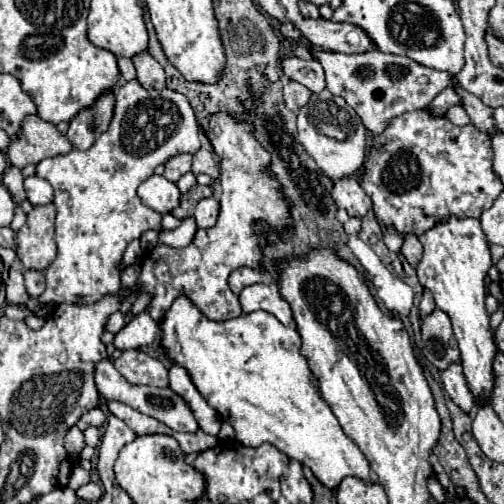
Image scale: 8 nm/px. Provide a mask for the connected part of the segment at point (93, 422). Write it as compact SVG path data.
M92 408L92 410L88 410L88 412L84 412L82 414L82 418L78 420L78 428L80 430L86 430L88 426L102 426L104 424L104 412L100 410L100 408Z

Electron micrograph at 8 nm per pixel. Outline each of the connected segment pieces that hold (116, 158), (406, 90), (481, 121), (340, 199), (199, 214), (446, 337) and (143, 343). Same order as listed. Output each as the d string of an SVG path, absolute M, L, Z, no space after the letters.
M132 80L132 82L126 82L124 86L120 86L116 92L116 106L114 106L114 118L112 118L112 124L110 128L94 142L92 148L88 150L72 150L60 158L46 158L44 162L40 162L36 166L36 176L42 176L44 180L48 180L54 188L54 206L56 206L56 244L58 244L58 256L54 258L54 262L44 270L44 276L46 276L46 290L44 294L38 298L40 304L62 304L62 302L96 302L96 298L102 298L104 294L116 294L120 290L120 272L118 272L118 262L122 260L122 254L128 246L130 240L134 238L140 238L142 232L146 230L156 230L156 232L162 232L162 214L144 206L140 202L140 198L136 196L136 188L148 178L154 174L154 168L158 164L166 164L168 158L180 154L180 152L190 152L190 154L196 154L200 150L200 126L198 126L198 120L194 116L194 110L190 106L190 102L180 94L180 92L174 92L174 90L168 90L168 88L162 88L162 90L144 90L140 86L138 80Z
M310 48L310 52L326 72L328 90L334 96L342 96L348 102L348 106L356 110L356 114L372 134L380 134L388 118L428 108L430 102L436 98L436 94L442 92L446 86L452 86L454 82L454 78L448 72L438 72L410 58L384 54L380 50L364 54L340 54Z
M458 84L454 86L454 90L458 92L458 96L460 96L460 100L462 100L462 108L468 112L472 124L474 124L478 130L482 130L482 132L492 134L492 130L496 130L494 120L492 120L492 108L486 106L486 104L484 104L480 98L476 98L474 94L466 92L466 90L464 90L462 86L458 86Z
M354 178L336 180L334 188L332 188L332 198L334 198L336 206L344 208L350 216L362 218L372 208L370 196L362 190L358 180L354 180Z
M214 198L200 200L196 206L196 212L194 212L198 228L212 228L218 218L218 208L220 208L220 204Z
M434 310L422 318L422 344L424 356L438 370L446 370L450 364L460 360L460 350L448 316L442 310Z
M144 310L140 316L132 318L132 322L128 326L124 326L116 338L114 338L114 346L118 350L130 350L130 348L146 348L156 340L158 334L158 324L148 316L148 312Z

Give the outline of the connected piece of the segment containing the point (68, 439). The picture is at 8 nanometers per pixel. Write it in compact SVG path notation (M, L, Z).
M72 426L68 430L68 434L64 436L64 448L66 448L66 452L68 452L70 458L78 458L78 454L82 452L82 448L84 448L84 436L82 436L82 432L76 426Z

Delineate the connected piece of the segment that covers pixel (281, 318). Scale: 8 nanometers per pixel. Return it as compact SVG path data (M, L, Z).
M276 282L272 284L252 284L246 286L240 292L240 306L246 314L256 312L256 310L266 310L272 316L278 318L278 322L282 322L284 326L292 326L292 310L290 306L280 298L278 294L278 286Z

